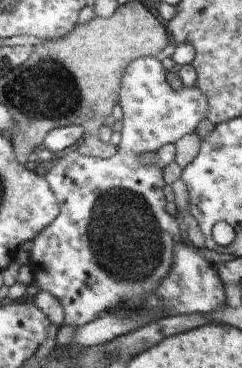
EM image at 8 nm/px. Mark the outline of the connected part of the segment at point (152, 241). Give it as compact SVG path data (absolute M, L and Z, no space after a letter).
M142 57L130 62L122 74L120 108L123 126L121 142L114 156L101 159L80 156L73 151L47 164L46 182L58 198L61 213L32 240L28 265L32 268L33 282L40 286L40 291L50 292L62 304L64 325L85 325L122 302L136 302L140 296L154 292L170 273L174 250L178 242L182 242L178 220L164 212L163 170L158 164L146 164L143 156L195 132L202 118L206 117L209 101L198 86L172 90L166 82L162 64L156 58Z

